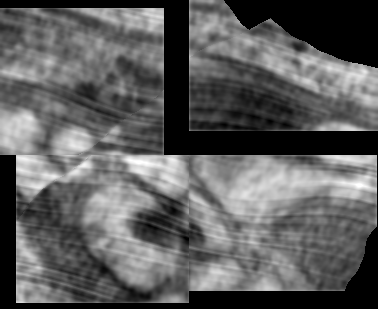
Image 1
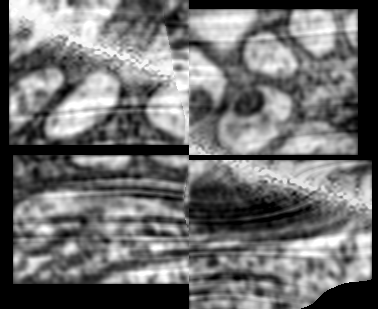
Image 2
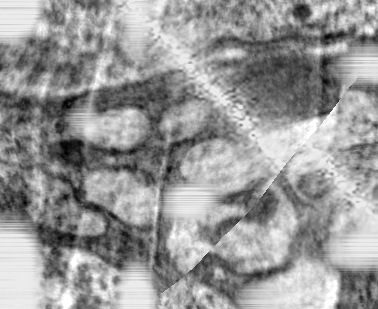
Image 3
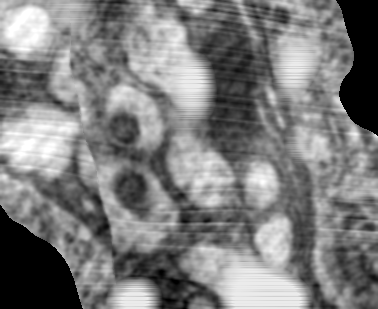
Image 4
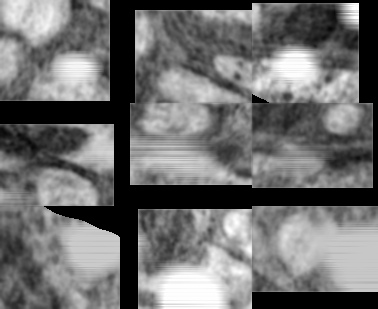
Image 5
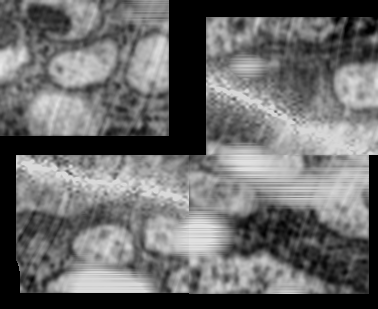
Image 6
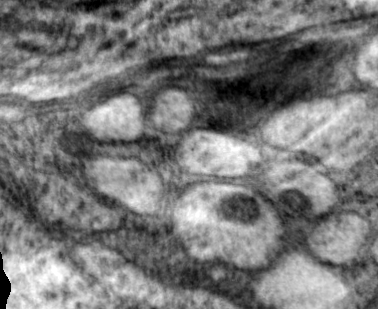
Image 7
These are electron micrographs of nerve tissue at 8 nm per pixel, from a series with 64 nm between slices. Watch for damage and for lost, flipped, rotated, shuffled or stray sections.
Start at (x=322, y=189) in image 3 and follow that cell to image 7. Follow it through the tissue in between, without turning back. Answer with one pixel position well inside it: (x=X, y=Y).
(x=298, y=189)

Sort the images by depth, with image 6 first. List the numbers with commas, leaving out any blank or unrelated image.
6, 5, 1, 2, 7, 4, 3

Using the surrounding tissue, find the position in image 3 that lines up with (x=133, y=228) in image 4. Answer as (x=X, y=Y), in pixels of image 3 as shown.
(x=193, y=249)

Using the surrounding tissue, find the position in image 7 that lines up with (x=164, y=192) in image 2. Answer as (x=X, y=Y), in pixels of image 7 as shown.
(x=150, y=66)

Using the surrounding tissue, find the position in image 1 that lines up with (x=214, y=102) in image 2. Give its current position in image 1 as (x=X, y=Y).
(x=179, y=241)

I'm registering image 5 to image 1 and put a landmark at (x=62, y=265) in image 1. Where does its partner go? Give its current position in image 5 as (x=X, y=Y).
(x=15, y=269)

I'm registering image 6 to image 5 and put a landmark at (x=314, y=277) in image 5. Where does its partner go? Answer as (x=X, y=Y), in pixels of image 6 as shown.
(x=138, y=42)

